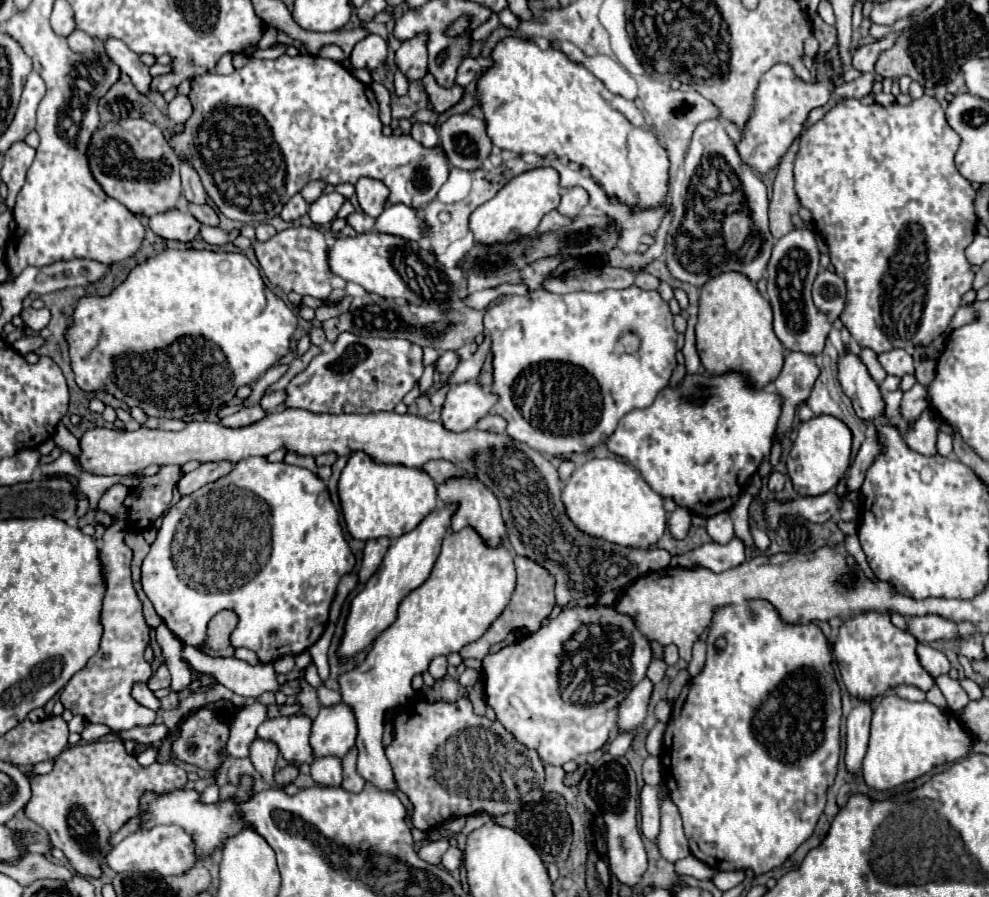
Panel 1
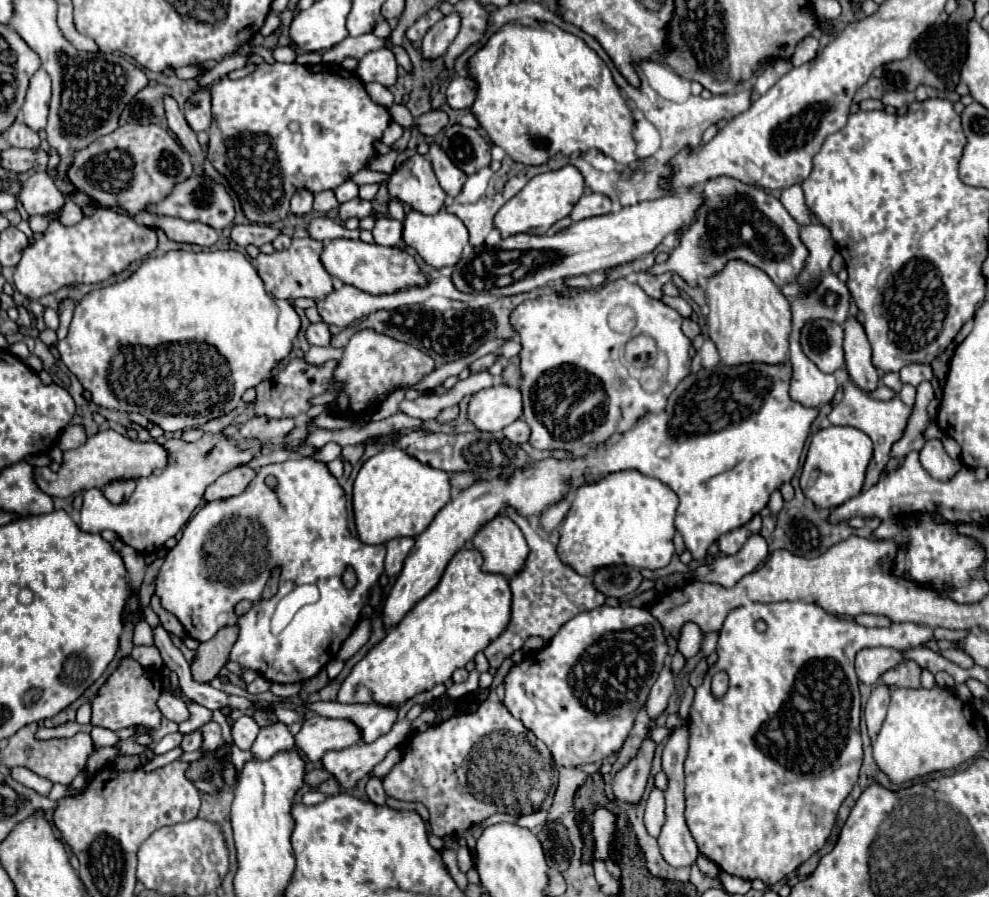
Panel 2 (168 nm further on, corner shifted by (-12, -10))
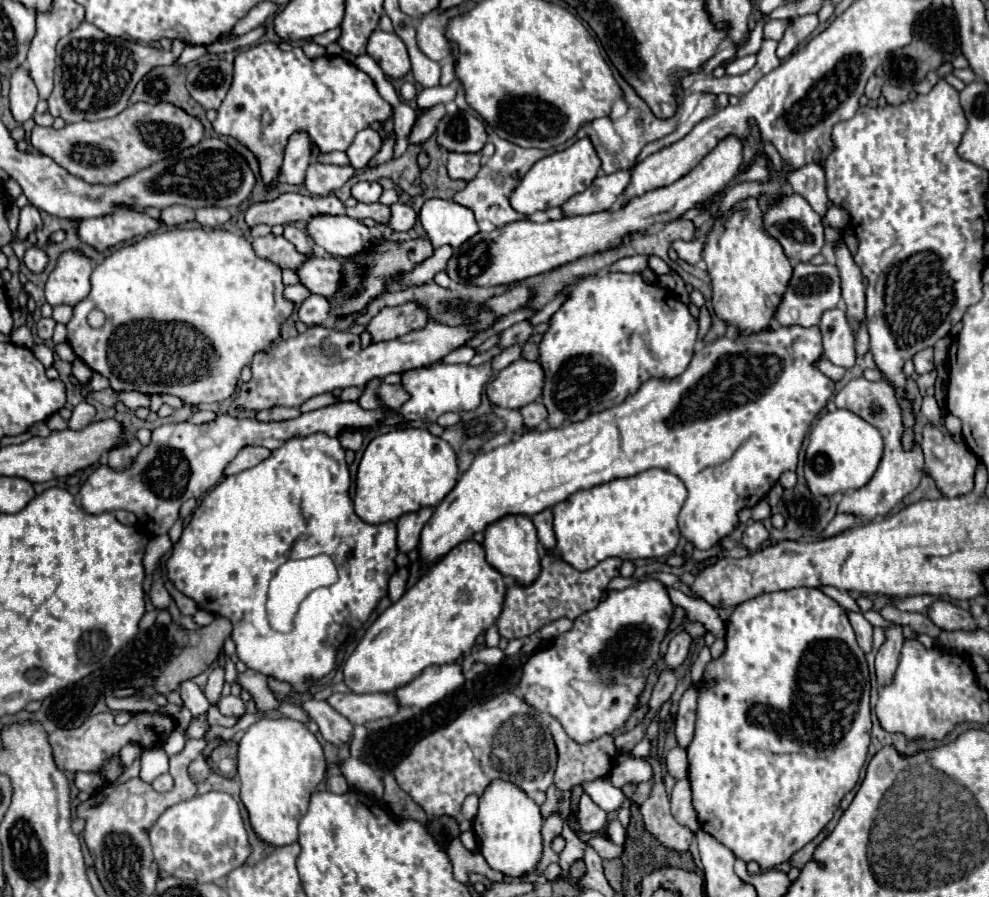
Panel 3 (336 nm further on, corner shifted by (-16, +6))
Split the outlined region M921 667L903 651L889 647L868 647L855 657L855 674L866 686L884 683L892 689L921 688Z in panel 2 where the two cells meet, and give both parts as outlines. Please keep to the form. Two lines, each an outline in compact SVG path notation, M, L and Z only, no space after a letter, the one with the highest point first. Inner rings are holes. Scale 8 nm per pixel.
M868 647L860 650L855 657L855 674L859 683L866 686L879 685L882 676L909 657L903 651L889 647Z
M909 659L885 672L880 682L886 684L891 691L898 688L917 690L921 688L920 673L921 667L914 660Z

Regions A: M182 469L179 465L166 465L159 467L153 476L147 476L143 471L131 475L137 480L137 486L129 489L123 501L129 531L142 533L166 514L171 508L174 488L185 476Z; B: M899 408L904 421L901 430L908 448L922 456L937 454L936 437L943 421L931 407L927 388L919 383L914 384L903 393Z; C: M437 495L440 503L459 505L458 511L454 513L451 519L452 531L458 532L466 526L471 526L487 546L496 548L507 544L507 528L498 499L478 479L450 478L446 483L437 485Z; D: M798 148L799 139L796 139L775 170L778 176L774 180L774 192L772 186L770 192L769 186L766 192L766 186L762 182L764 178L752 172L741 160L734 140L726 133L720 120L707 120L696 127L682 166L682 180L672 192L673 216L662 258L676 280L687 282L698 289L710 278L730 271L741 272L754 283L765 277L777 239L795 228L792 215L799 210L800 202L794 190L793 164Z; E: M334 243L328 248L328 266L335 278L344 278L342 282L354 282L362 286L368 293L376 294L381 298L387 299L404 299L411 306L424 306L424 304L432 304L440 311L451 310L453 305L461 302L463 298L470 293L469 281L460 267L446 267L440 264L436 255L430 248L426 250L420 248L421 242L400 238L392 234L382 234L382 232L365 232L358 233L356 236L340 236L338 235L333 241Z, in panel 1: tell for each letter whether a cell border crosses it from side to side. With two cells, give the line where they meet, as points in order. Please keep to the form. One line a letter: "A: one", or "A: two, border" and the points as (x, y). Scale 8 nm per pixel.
A: one
B: two, border (930, 407), (916, 419), (904, 432)
C: one
D: two, border (769, 192), (768, 227), (770, 232), (777, 238)
E: one

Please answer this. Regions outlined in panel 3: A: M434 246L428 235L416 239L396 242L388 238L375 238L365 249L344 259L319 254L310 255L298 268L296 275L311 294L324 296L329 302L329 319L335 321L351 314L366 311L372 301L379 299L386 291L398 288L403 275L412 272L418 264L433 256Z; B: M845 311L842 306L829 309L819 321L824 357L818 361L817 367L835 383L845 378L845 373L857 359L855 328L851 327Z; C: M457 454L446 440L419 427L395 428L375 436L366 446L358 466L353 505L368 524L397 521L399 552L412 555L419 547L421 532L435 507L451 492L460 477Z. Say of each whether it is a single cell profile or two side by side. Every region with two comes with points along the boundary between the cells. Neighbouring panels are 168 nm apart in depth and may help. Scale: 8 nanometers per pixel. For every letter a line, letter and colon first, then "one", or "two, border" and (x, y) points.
A: two, border (340, 260), (340, 279), (337, 282), (335, 291), (326, 298)
B: two, border (824, 357), (835, 365), (847, 369)
C: two, border (432, 507), (425, 506), (414, 511), (408, 511), (396, 520)

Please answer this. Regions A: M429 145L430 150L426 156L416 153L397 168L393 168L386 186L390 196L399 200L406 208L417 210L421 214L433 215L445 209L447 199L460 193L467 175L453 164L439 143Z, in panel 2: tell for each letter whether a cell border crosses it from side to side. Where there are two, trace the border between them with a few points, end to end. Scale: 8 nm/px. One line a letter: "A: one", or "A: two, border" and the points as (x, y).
A: two, border (427, 155), (426, 157), (430, 162), (439, 185), (449, 197)

